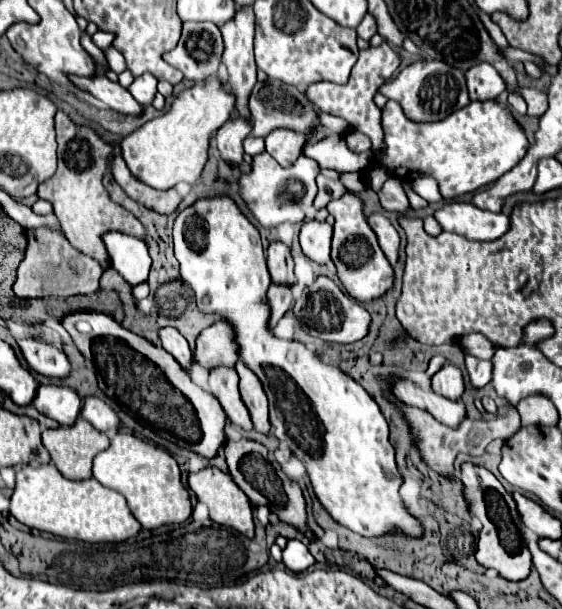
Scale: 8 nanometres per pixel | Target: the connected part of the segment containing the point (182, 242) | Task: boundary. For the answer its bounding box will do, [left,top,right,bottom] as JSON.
[173,197,421,537]

